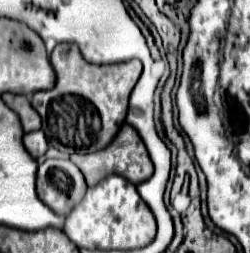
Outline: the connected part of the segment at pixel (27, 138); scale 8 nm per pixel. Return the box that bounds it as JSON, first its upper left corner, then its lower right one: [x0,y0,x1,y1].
[24,131,48,159]

